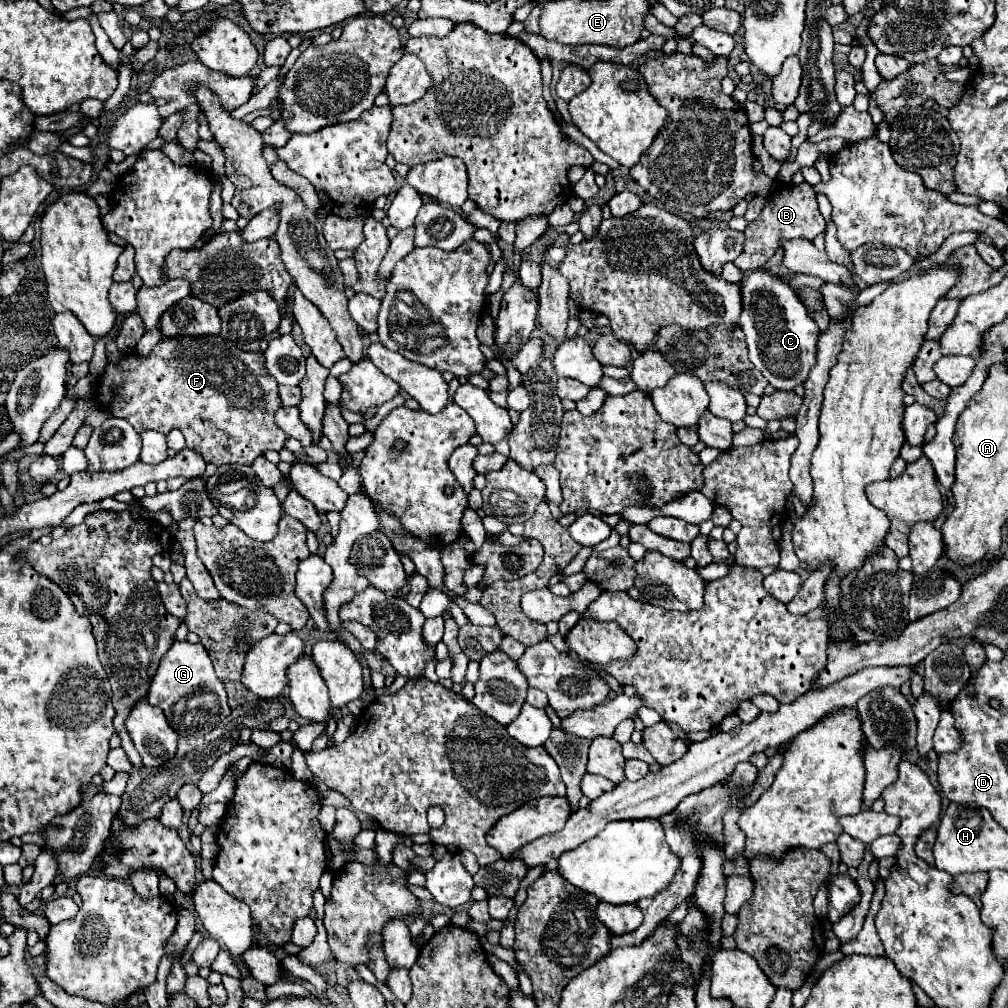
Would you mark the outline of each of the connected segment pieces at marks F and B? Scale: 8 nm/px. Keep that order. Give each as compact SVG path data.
M214 334L162 338L146 358L138 358L134 350L124 352L118 362L106 364L94 398L112 416L128 420L136 432L156 430L160 434L168 434L170 430L178 428L186 438L186 446L200 452L206 462L212 462L216 466L252 464L252 460L256 460L256 456L262 456L266 450L284 448L284 442L288 438L284 432L280 432L280 428L276 428L274 422L274 412L282 404L278 398L278 384L272 380L270 372L264 366L264 354L242 352L240 348Z
M800 184L794 188L786 188L782 186L780 190L776 190L770 198L766 208L762 210L762 214L748 222L744 234L746 234L746 248L744 252L734 260L734 264L742 270L756 270L762 268L776 252L776 244L780 244L780 240L792 240L792 238L808 238L812 240L816 234L824 232L824 218L818 210L818 202L816 202L816 194L812 190L810 184Z

